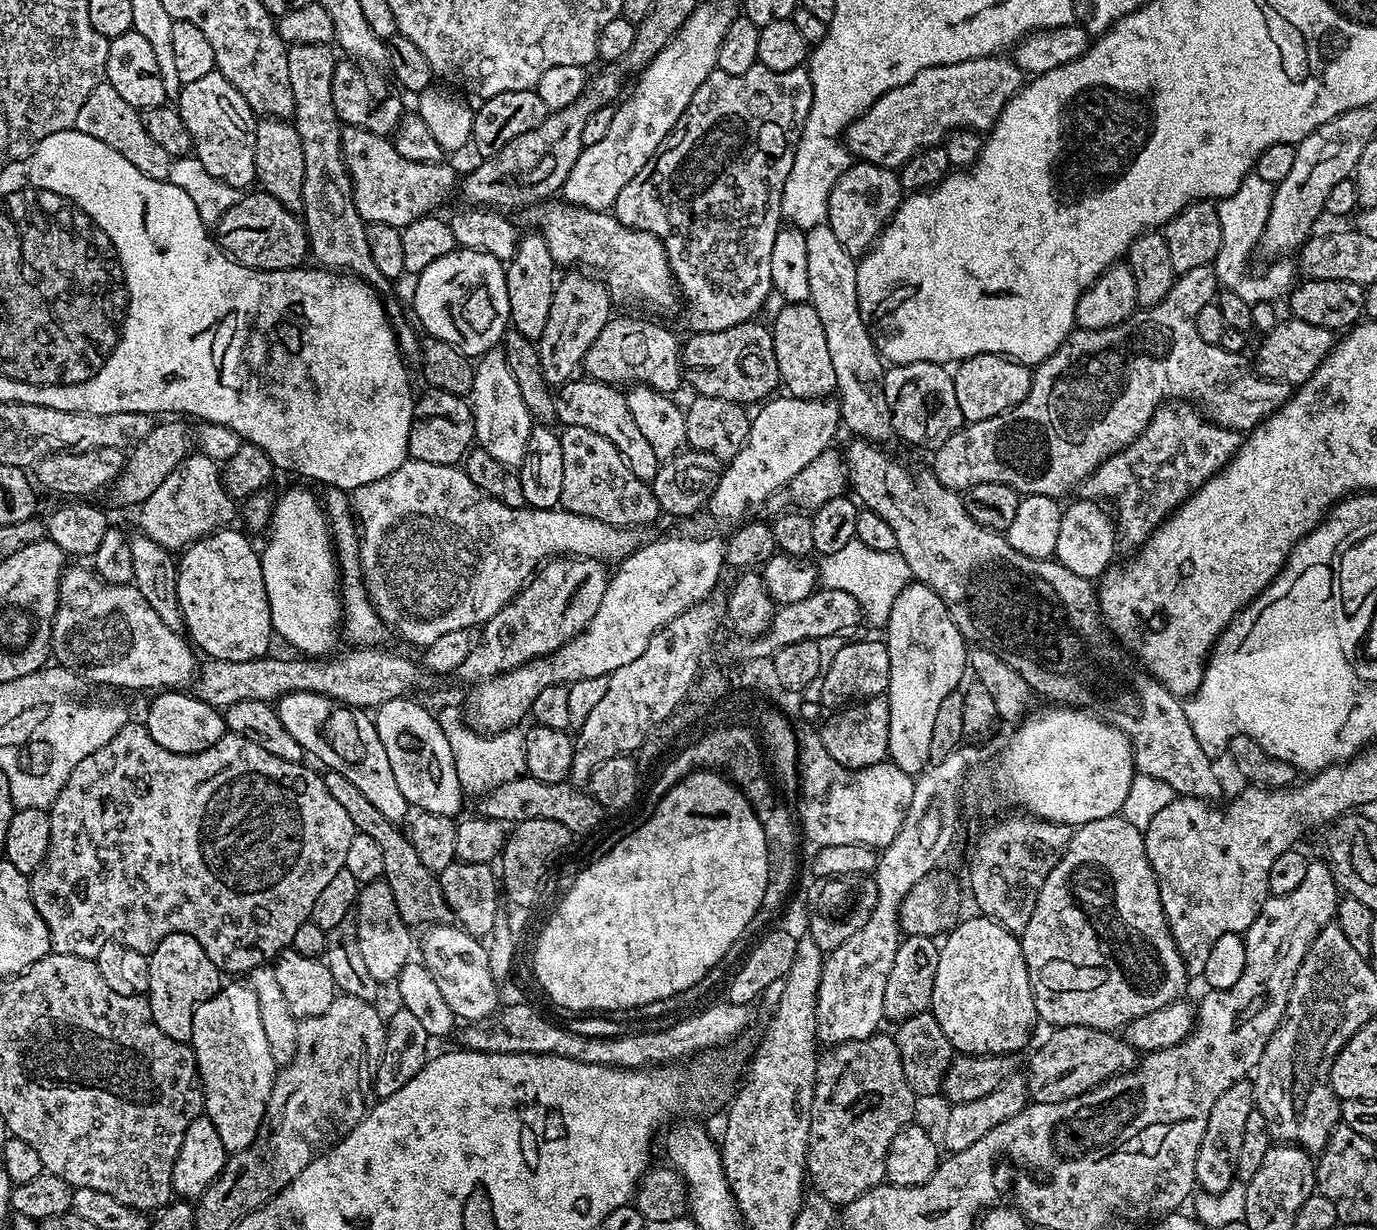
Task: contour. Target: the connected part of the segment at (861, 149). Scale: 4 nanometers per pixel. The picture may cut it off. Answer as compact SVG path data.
M999 55L979 56L966 62L934 66L914 74L910 82L882 94L848 127L842 140L847 144L853 157L859 158L866 164L877 164L883 168L899 170L908 160L912 160L925 149L943 145L951 132L966 128L981 134L987 133L996 124L996 119L1012 96L1020 91L1025 83L1025 73L1020 70L1012 58L999 60Z

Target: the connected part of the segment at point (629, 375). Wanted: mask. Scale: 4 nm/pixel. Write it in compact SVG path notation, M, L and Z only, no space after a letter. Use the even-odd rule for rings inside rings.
M616 314L608 321L608 324L594 338L594 346L586 350L582 372L587 379L601 380L604 384L613 386L635 386L637 384L649 384L654 390L676 394L682 384L682 344L676 341L676 336L668 328L663 328L663 323L652 318L637 318L632 314Z

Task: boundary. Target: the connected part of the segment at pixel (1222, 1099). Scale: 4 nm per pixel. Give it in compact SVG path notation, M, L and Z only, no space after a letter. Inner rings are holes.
M1248 1078L1234 1082L1234 1086L1218 1094L1218 1102L1214 1102L1210 1110L1206 1134L1202 1134L1196 1159L1196 1183L1201 1193L1222 1193L1237 1179L1238 1153L1241 1151L1246 1118L1254 1108L1252 1085L1253 1081Z

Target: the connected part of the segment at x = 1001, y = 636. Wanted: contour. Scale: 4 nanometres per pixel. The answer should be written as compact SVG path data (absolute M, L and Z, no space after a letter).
M863 438L852 442L848 456L846 452L846 480L855 499L863 507L874 510L874 514L879 514L894 529L894 535L898 537L896 551L906 558L906 566L910 566L913 577L930 586L930 590L946 602L946 610L950 610L965 641L998 654L1002 662L1026 678L1037 697L1045 696L1048 699L1045 701L1087 710L1128 736L1132 743L1132 758L1141 777L1149 776L1173 788L1176 796L1219 801L1216 799L1220 796L1220 780L1212 765L1215 764L1213 757L1198 746L1198 738L1194 738L1181 697L1166 690L1166 686L1144 671L1135 659L1124 661L1125 649L1102 623L1098 592L1093 581L1066 570L1066 566L1055 559L1039 560L1014 550L1005 533L984 528L970 518L963 495L942 486L932 471L924 470L915 476L906 465L899 464L890 453L883 452L879 443Z

